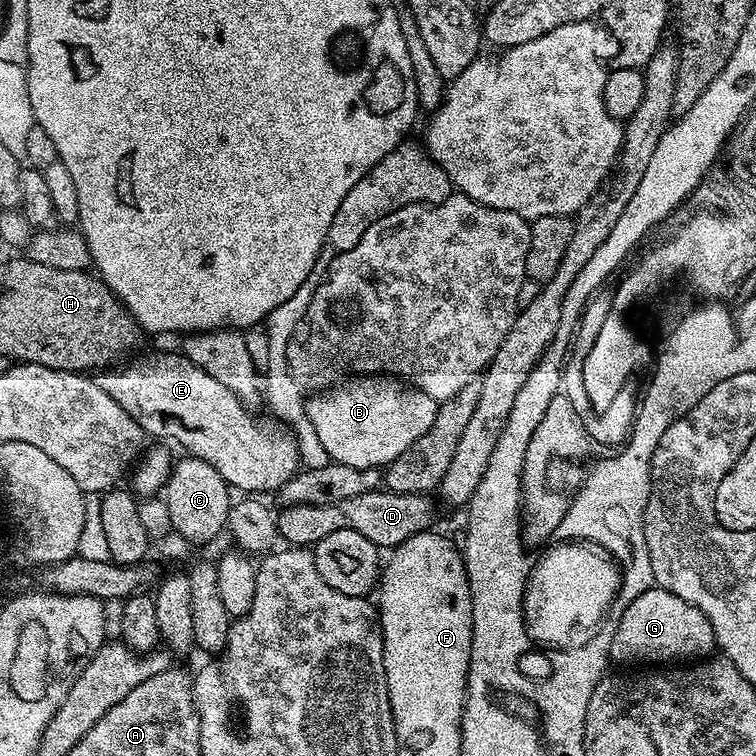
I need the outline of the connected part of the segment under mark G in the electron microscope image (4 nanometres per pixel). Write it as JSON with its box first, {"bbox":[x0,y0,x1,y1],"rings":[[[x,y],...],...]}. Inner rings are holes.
{"bbox":[610,588,716,666],"rings":[[[647,588],[626,610],[622,610],[622,622],[618,622],[618,630],[614,630],[614,638],[610,642],[610,657],[620,666],[640,666],[643,660],[668,660],[664,662],[688,662],[693,658],[704,658],[716,648],[716,639],[710,618],[698,610],[698,606],[690,606],[686,598],[678,598],[678,594],[670,594],[665,588]]]}

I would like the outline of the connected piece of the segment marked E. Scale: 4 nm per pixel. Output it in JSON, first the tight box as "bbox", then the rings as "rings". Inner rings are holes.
{"bbox":[95,352,301,494],"rings":[[[164,352],[161,356],[144,356],[141,360],[135,360],[128,362],[133,364],[125,363],[111,370],[101,371],[95,377],[96,384],[102,386],[102,390],[106,390],[106,394],[110,394],[110,398],[114,398],[114,402],[118,402],[118,406],[122,406],[122,410],[126,410],[149,437],[161,436],[164,440],[177,440],[185,448],[183,451],[187,455],[210,462],[214,470],[222,474],[229,489],[237,493],[240,491],[240,494],[275,493],[301,467],[299,451],[291,432],[282,430],[271,436],[252,417],[253,413],[237,398],[234,390],[210,378],[206,370],[190,362],[183,354],[176,353],[175,356],[172,352]]]}

